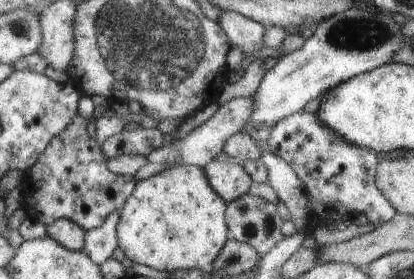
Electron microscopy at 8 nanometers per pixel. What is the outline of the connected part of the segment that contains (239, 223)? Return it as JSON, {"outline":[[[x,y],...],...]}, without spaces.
{"outline":[[[249,193],[229,201],[225,207],[226,239],[252,247],[264,257],[280,239],[282,220],[276,206]]]}

